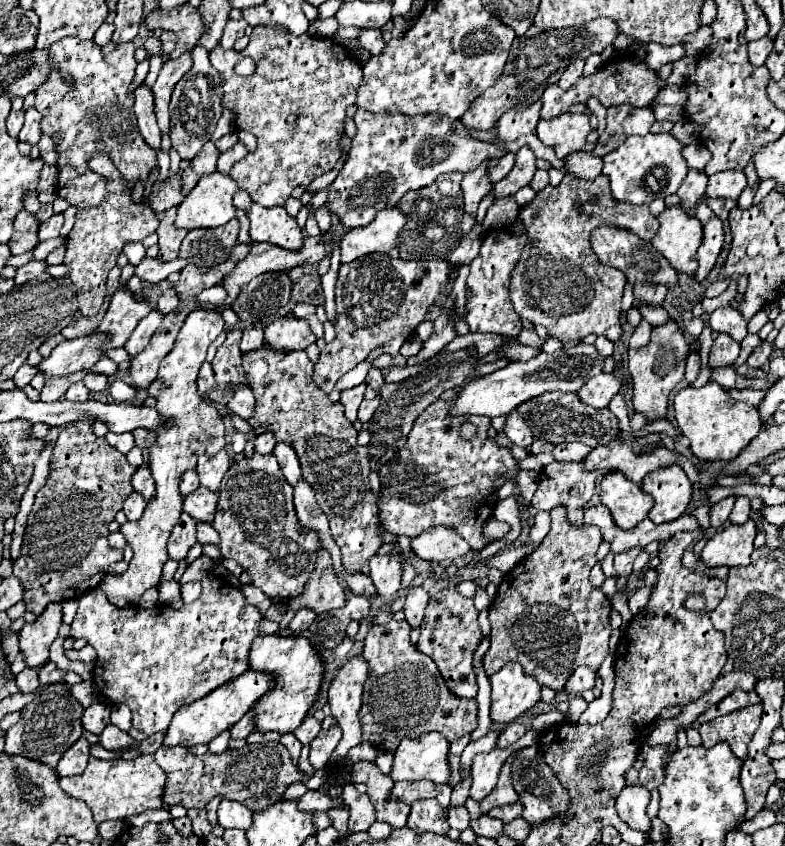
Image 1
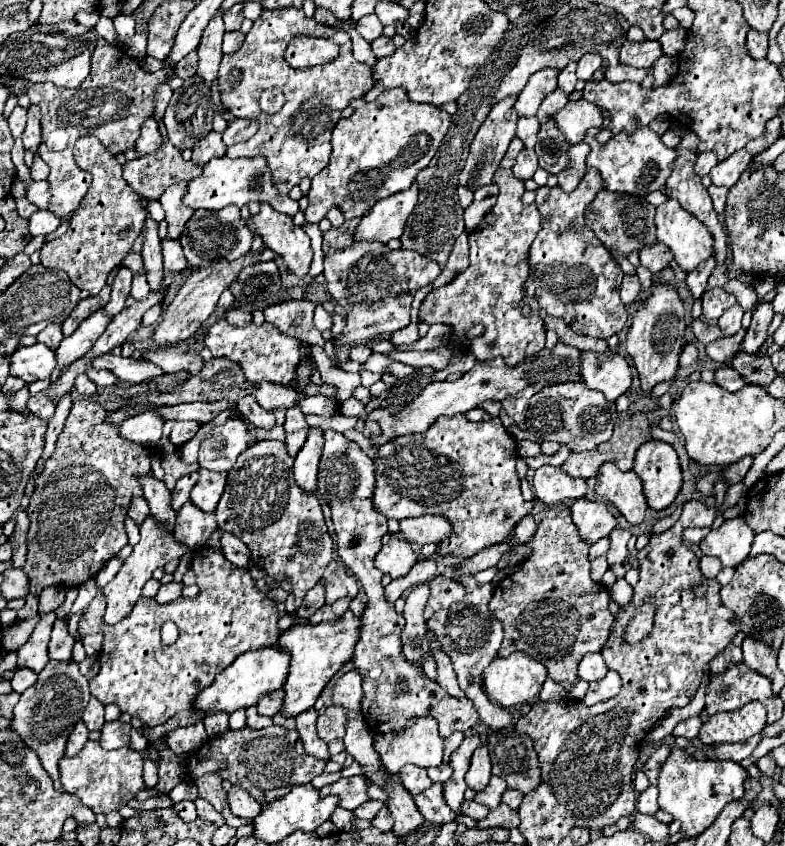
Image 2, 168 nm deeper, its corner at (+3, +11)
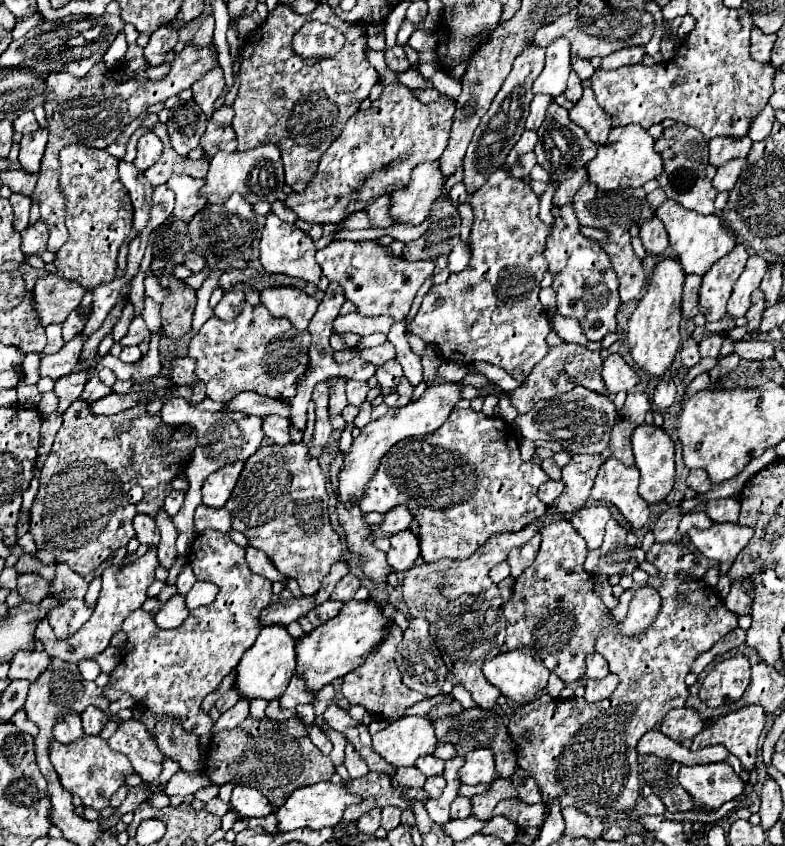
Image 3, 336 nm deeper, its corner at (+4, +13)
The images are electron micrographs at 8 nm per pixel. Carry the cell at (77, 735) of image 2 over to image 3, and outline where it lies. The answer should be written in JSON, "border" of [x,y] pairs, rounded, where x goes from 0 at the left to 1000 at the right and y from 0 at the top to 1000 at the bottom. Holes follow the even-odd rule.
{"border":[[[87,844],[82,849],[74,851],[74,856],[69,858],[69,872],[79,879],[92,879],[97,875],[102,875],[107,870],[104,863],[104,853],[102,853],[102,844]]]}

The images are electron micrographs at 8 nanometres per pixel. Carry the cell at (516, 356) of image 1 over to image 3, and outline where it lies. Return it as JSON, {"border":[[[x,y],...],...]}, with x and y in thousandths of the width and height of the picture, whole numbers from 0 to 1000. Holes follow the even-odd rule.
{"border":[[[645,196],[629,201],[599,241],[604,246],[599,314],[591,326],[573,326],[566,336],[548,340],[520,390],[540,404],[558,407],[568,426],[624,428],[665,452],[701,414],[696,407],[701,381],[685,355],[688,333],[698,319],[690,296],[701,267],[685,258],[685,232],[673,215],[650,208]],[[594,338],[601,343],[591,345]],[[558,350],[568,352],[563,362],[553,362]]]}

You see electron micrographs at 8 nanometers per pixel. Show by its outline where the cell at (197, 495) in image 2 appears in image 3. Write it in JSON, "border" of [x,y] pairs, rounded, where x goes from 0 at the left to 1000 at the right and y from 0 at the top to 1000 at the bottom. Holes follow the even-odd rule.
{"border":[[[298,546],[268,560],[257,572],[257,596],[268,600],[283,600],[293,589],[293,582],[308,558],[308,551],[311,546]]]}

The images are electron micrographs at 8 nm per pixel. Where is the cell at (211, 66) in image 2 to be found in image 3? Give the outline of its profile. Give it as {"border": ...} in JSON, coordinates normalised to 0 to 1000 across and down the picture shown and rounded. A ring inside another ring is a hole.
{"border":[[[278,76],[270,83],[265,83],[265,87],[257,87],[257,92],[252,97],[245,99],[247,118],[255,123],[255,128],[260,130],[260,135],[265,139],[273,132],[273,121],[283,111],[283,104],[285,104],[285,90],[283,90],[283,83],[278,80]]]}

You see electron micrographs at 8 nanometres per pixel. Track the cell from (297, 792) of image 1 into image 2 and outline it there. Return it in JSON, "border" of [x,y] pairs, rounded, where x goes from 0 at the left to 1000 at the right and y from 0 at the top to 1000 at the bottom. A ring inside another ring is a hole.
{"border":[[[434,911],[427,914],[411,914],[406,917],[403,917],[397,923],[396,927],[399,930],[408,933],[413,928],[424,927],[432,920],[434,920]]]}

